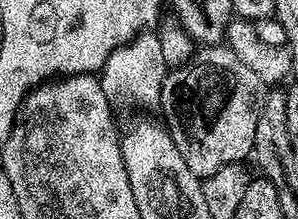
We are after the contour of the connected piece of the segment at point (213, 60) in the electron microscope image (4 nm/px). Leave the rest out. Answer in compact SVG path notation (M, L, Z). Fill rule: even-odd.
M225 45L199 46L183 67L175 67L169 72L163 83L160 109L166 113L165 126L182 150L184 161L188 161L188 169L192 169L199 179L208 178L216 173L216 169L224 169L224 165L241 163L253 152L260 106L258 90L260 84L256 73L252 73L252 69L248 69L248 65Z

